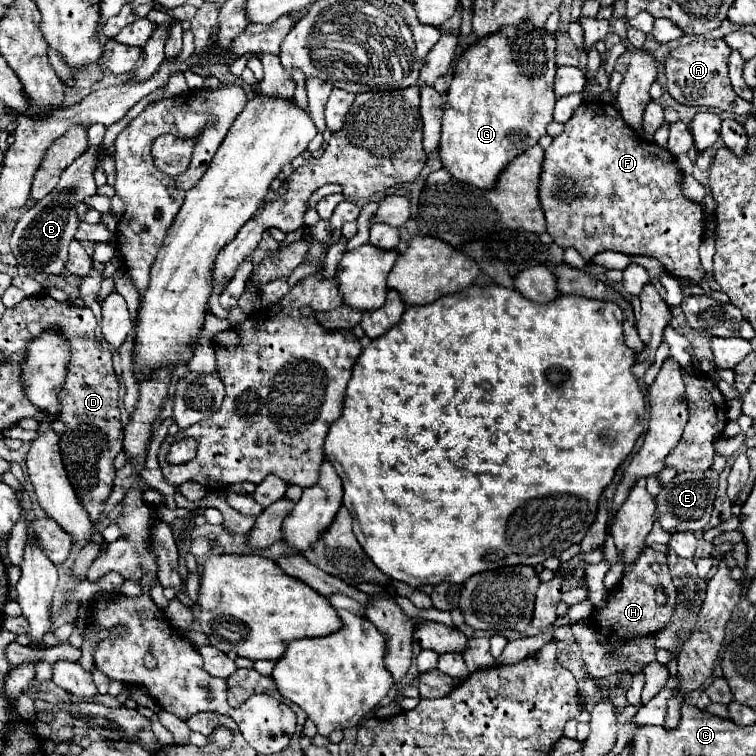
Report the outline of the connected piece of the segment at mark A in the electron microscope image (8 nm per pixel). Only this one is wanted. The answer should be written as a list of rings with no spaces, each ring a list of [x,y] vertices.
[[[700,39],[694,43],[682,45],[678,49],[672,49],[664,61],[668,93],[682,105],[716,107],[720,111],[730,111],[734,115],[750,115],[752,103],[742,101],[730,89],[728,63],[726,61],[728,61],[728,51],[726,51],[724,39],[714,39],[714,41]]]

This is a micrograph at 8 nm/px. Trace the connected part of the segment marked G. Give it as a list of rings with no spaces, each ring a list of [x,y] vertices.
[[[518,23],[518,25],[504,25],[500,27],[500,31],[496,31],[494,35],[482,37],[478,39],[474,45],[470,45],[462,57],[458,59],[456,67],[454,67],[454,77],[452,83],[448,87],[446,93],[446,103],[444,103],[444,115],[442,115],[442,137],[440,137],[440,161],[442,165],[462,183],[480,187],[480,189],[492,189],[494,181],[498,177],[498,173],[518,155],[524,153],[526,149],[534,147],[538,143],[538,139],[542,135],[546,135],[546,127],[552,121],[552,111],[554,111],[554,103],[556,103],[556,95],[554,95],[554,75],[556,75],[556,37],[552,33],[546,31],[546,27],[536,27],[534,23]]]

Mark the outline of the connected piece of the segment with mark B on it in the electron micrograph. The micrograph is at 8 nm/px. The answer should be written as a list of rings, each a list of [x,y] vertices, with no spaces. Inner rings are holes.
[[[90,125],[88,127],[90,149],[62,173],[56,185],[56,191],[48,193],[42,201],[36,201],[28,209],[24,209],[22,217],[16,221],[16,227],[12,229],[12,235],[10,235],[10,249],[20,265],[46,275],[60,275],[66,271],[68,245],[72,241],[74,229],[80,223],[76,217],[74,205],[84,201],[88,195],[98,193],[94,183],[94,165],[96,165],[96,147],[102,143],[104,133],[106,133],[104,125]]]

